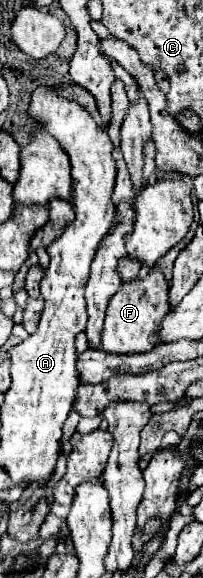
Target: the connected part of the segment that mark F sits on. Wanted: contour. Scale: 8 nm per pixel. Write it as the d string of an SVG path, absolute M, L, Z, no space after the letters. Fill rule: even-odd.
M159 270L149 272L143 280L125 282L121 290L109 300L103 332L101 350L111 354L139 354L153 350L159 342L159 330L163 318L171 312L169 306L169 284Z

